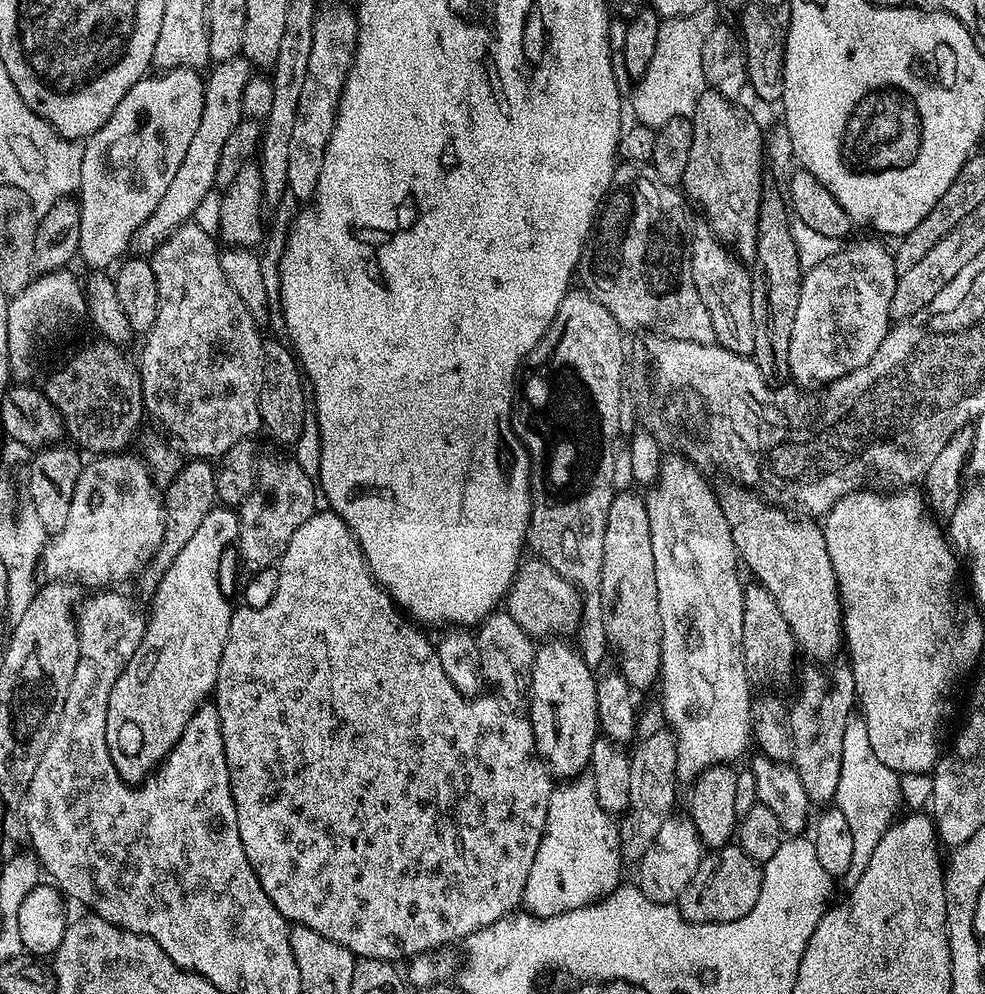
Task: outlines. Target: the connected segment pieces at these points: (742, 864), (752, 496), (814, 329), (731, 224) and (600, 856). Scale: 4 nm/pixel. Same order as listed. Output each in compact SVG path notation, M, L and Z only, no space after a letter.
M729 842L723 848L709 851L701 859L698 870L694 870L694 878L690 878L680 891L680 914L692 924L734 922L754 910L754 902L758 902L758 894L762 890L763 877L757 860L747 856L735 843Z
M735 487L721 491L718 499L743 567L745 564L778 602L778 610L782 610L782 618L790 626L797 649L803 655L805 652L812 662L835 661L846 644L844 609L823 527L815 519L789 514L753 489Z
M860 240L849 248L841 247L834 254L830 254L830 258L818 262L818 266L803 273L798 314L794 314L794 326L790 330L788 359L788 375L801 389L832 384L838 378L866 366L866 362L874 358L874 350L882 346L882 338L886 338L892 320L890 301L894 299L898 273L893 253L889 249L887 252L879 244L881 241L876 240Z
M706 90L691 114L694 143L686 162L683 191L709 216L707 227L732 249L739 260L755 261L758 242L758 210L766 191L766 136L760 124L737 101Z
M581 774L561 784L564 785L561 788L560 785L553 787L550 794L542 842L538 842L538 854L534 854L534 866L530 866L530 878L526 878L522 901L523 911L541 918L566 914L566 910L578 910L587 904L596 904L599 900L605 900L622 883L620 830L614 816L599 805L594 776Z

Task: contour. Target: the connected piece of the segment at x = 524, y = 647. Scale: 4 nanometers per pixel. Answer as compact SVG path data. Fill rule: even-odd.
M497 610L481 620L474 635L478 642L478 654L482 658L482 674L485 681L494 687L495 695L509 706L525 703L532 687L532 667L536 657L537 645L514 618L505 610Z

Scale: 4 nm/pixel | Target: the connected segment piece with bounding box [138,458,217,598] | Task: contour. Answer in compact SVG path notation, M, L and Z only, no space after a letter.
M192 458L181 467L174 479L167 485L163 493L164 498L164 537L160 545L156 547L151 560L140 569L138 581L140 580L140 592L144 598L150 598L158 590L158 582L166 574L170 562L178 558L178 550L186 546L186 541L198 531L202 518L206 518L208 511L217 503L216 499L216 474L217 469L212 468L207 459Z

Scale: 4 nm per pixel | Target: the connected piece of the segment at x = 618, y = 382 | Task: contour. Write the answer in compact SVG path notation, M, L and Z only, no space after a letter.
M570 290L562 298L558 314L548 328L548 336L556 336L556 345L537 368L523 373L518 384L519 403L512 413L512 429L524 443L532 467L532 509L526 544L562 578L568 579L583 596L580 625L574 636L580 639L580 655L590 665L595 665L596 660L610 652L606 630L602 626L602 542L606 542L606 514L610 514L610 502L614 495L612 484L618 455L616 439L622 436L619 406L626 395L624 380L620 377L624 372L623 335L620 323L614 314L610 314L610 310L606 310L606 306L602 306L602 302L586 291Z

